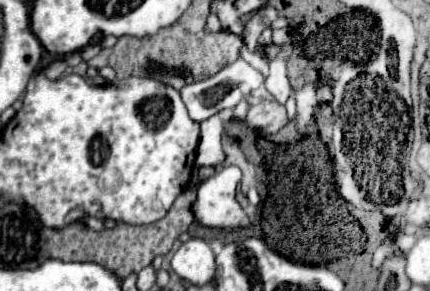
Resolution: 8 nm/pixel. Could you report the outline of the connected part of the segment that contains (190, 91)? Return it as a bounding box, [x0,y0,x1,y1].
[180,59,264,123]

